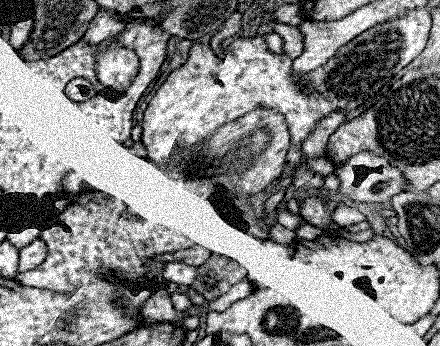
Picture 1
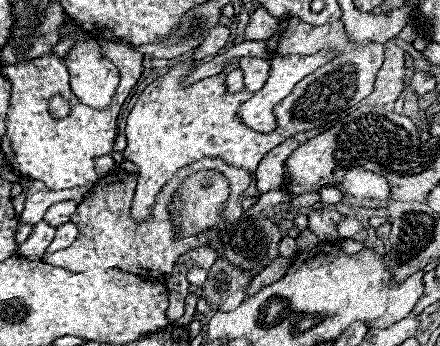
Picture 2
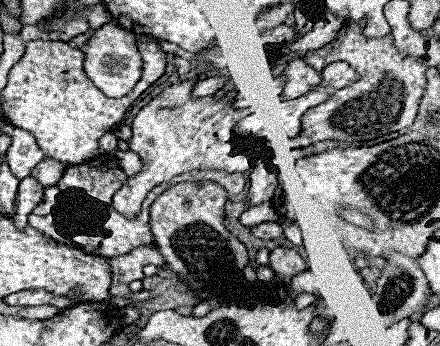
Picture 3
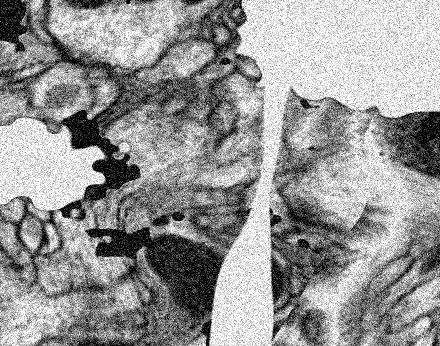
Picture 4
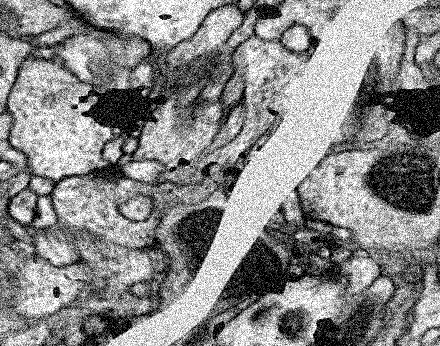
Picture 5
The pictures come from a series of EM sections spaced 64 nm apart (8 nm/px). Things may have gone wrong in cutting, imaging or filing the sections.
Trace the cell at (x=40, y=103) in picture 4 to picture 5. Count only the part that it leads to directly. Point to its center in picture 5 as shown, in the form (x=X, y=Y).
(x=86, y=61)

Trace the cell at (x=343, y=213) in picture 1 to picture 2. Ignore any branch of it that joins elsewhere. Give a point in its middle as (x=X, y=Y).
(x=349, y=229)

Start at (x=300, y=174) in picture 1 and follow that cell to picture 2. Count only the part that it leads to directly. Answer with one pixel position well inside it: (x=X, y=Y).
(x=304, y=201)

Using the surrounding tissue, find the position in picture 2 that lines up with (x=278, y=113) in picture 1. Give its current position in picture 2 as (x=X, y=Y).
(x=228, y=153)

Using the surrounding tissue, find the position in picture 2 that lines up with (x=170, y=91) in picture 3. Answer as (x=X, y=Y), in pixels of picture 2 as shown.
(x=152, y=90)

